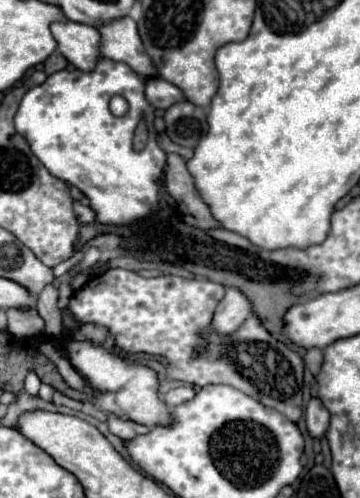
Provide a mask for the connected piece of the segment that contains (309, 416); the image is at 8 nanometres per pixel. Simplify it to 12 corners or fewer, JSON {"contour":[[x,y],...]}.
{"contour":[[319,398],[307,404],[305,420],[313,438],[329,430],[329,414]]}

